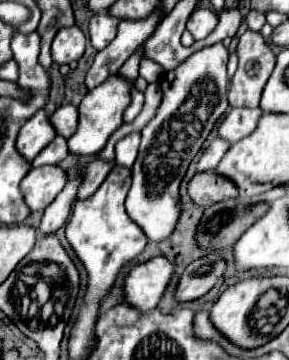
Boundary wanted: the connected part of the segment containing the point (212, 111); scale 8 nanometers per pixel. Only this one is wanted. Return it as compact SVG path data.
M217 42L213 46L205 46L197 52L193 52L183 64L179 64L173 72L165 74L163 78L159 78L159 84L163 84L163 102L155 114L155 118L143 128L141 132L141 146L139 146L139 154L137 160L133 164L133 184L131 190L127 194L125 200L125 208L129 218L145 232L145 236L151 242L163 242L167 240L179 222L181 216L181 204L179 204L179 186L183 182L183 176L189 168L189 164L193 162L193 158L197 156L197 152L201 150L203 142L207 140L209 132L213 130L215 122L225 114L225 110L229 108L227 104L227 58L229 52L227 48Z

